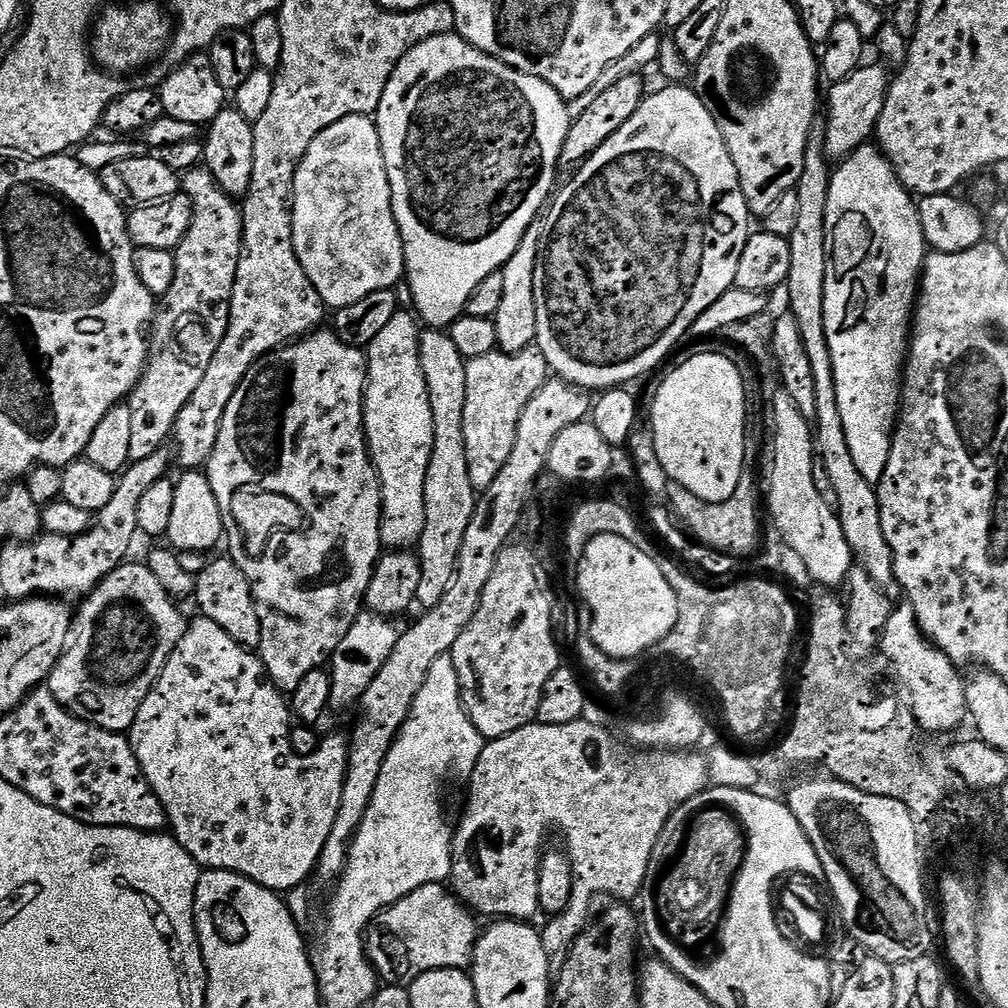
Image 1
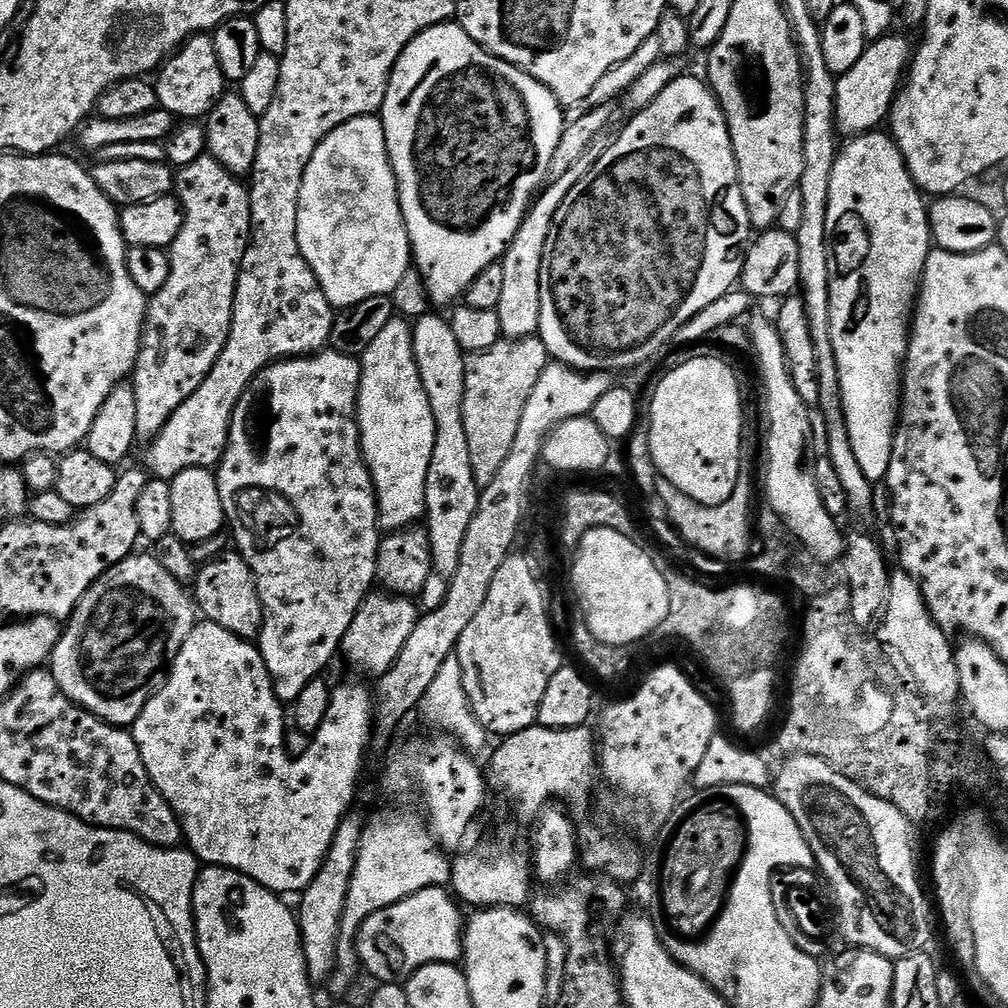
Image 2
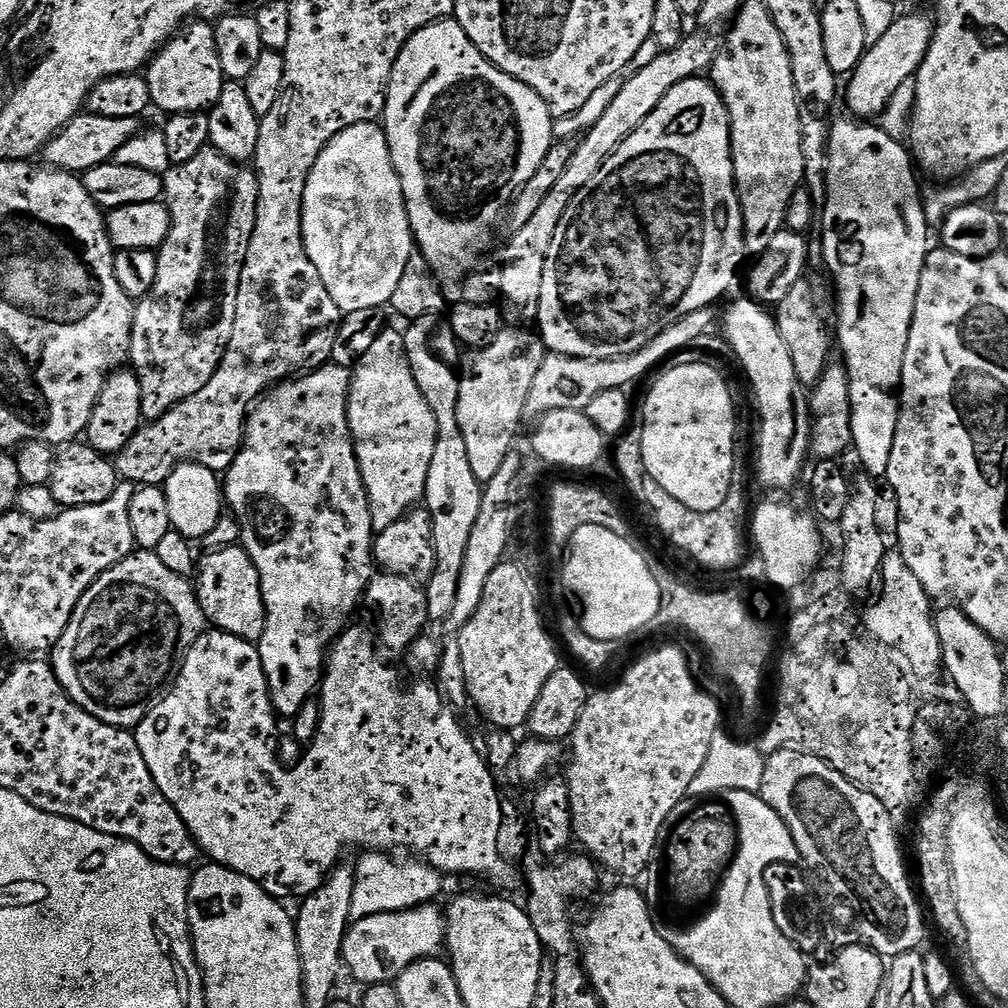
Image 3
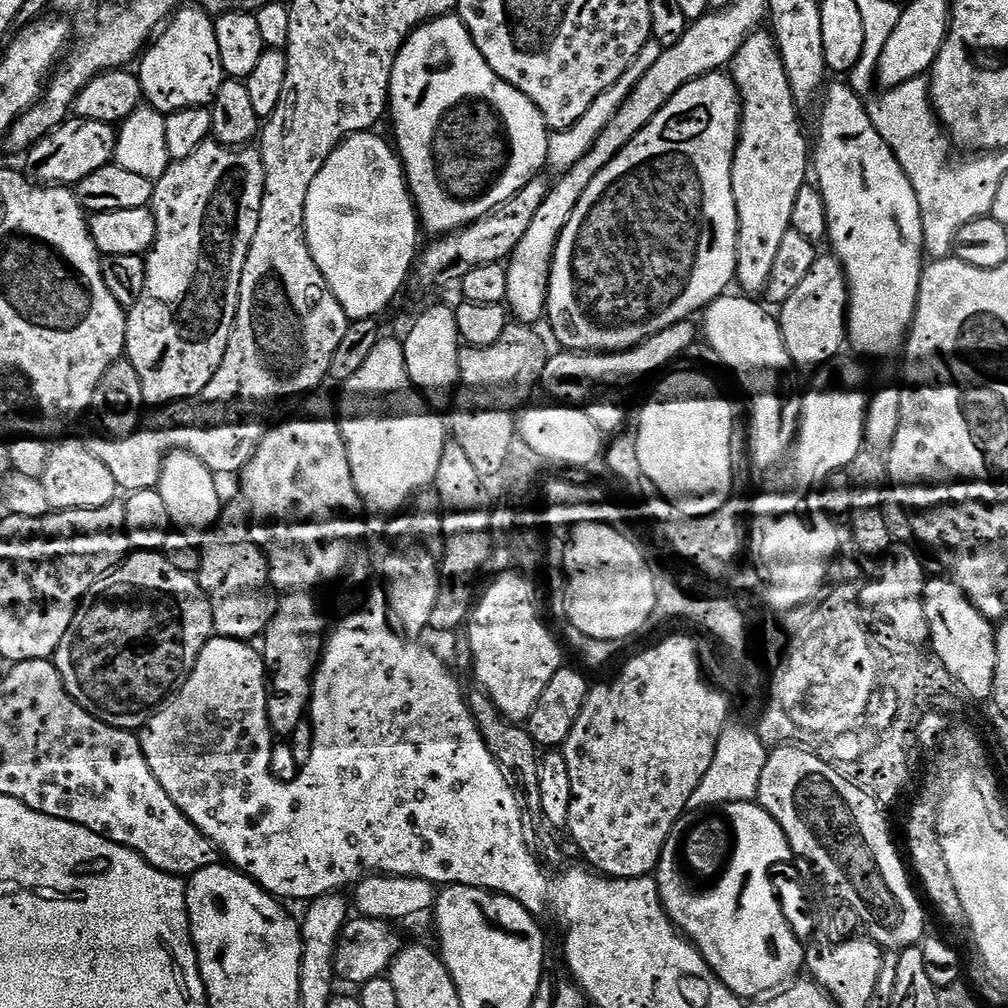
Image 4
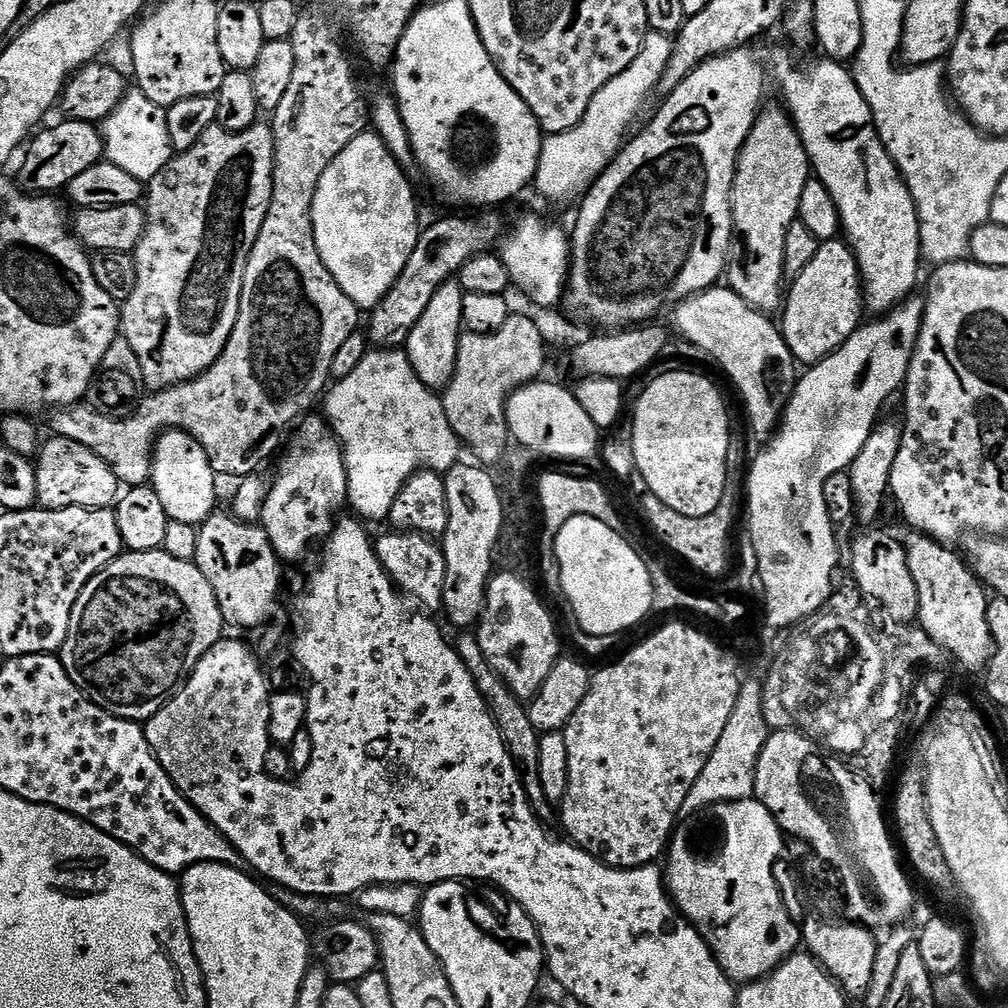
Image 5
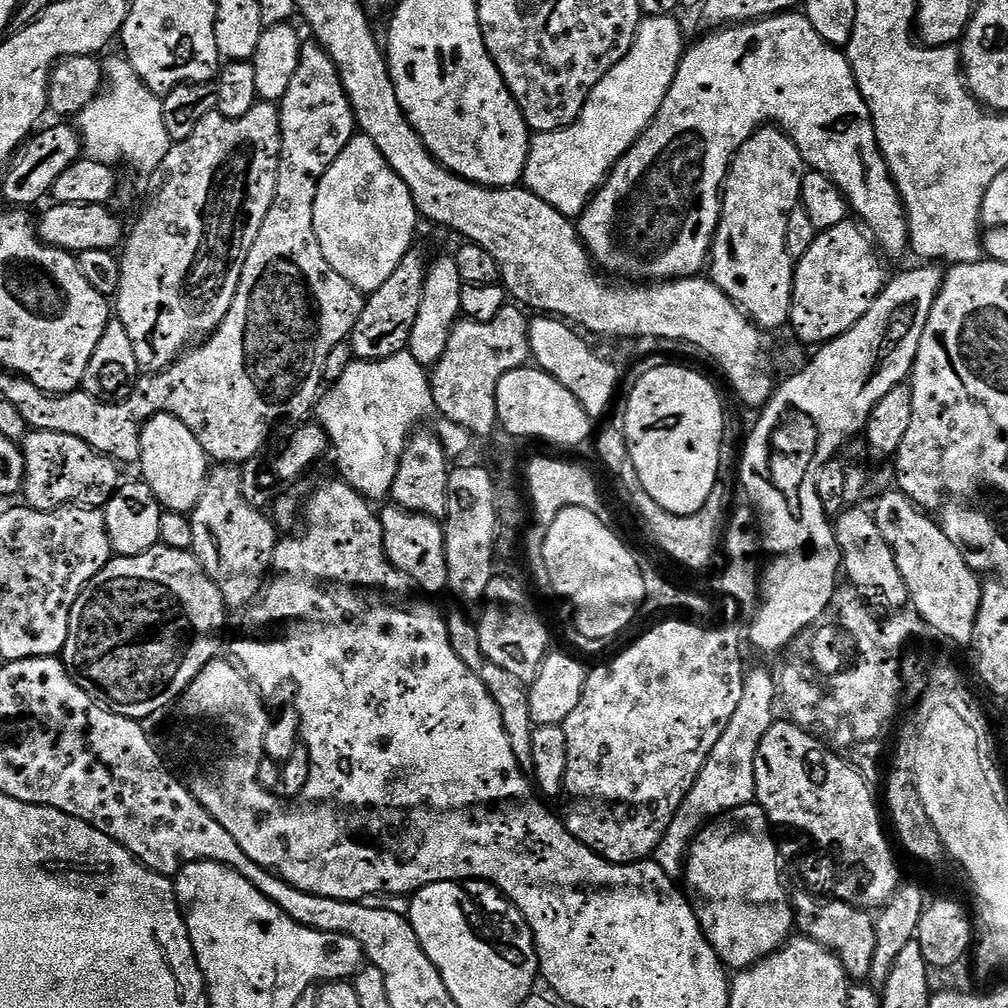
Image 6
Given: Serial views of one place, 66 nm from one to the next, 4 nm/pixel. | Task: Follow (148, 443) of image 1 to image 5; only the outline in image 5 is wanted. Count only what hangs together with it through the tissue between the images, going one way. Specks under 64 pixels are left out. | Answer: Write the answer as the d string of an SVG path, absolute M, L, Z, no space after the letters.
M257 122L251 124L241 132L231 132L219 126L213 126L190 146L190 150L176 152L171 162L165 168L158 170L153 180L146 184L146 215L148 221L144 227L142 238L138 242L134 253L136 261L136 285L130 298L123 301L120 313L120 327L122 339L130 342L134 354L138 354L138 366L142 366L143 387L153 393L175 389L177 386L188 383L206 371L220 354L230 334L234 330L234 322L238 322L238 306L242 294L242 278L246 270L246 262L250 258L250 250L262 230L262 222L268 213L272 201L272 179L274 178L274 134L267 123Z

